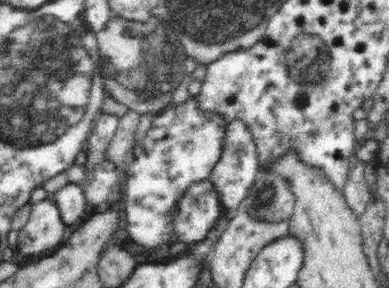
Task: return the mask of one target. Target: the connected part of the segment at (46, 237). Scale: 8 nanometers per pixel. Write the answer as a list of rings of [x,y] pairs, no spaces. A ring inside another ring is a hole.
[[[49,196],[32,207],[27,224],[19,231],[17,249],[20,257],[30,253],[48,253],[49,249],[56,250],[64,245],[64,237],[68,237],[68,225],[61,218],[56,202]]]

